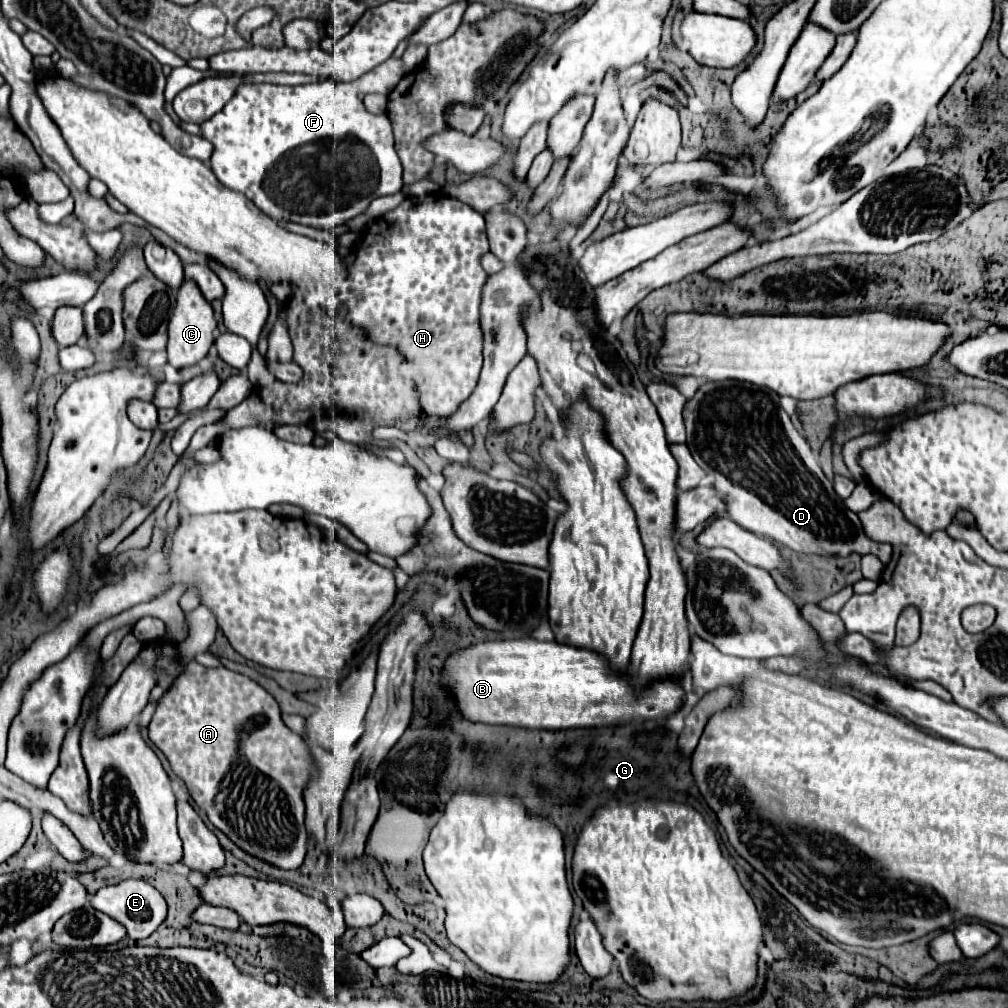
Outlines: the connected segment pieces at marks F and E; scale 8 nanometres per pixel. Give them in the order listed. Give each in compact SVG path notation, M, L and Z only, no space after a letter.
M389 58L383 64L379 64L377 68L373 68L371 72L363 74L361 78L353 80L353 82L335 82L335 80L323 80L323 82L313 82L313 84L303 84L303 86L275 86L275 84L249 84L249 86L241 86L237 90L237 94L223 106L223 110L215 114L212 118L201 124L202 137L209 140L213 146L213 156L211 156L211 170L213 174L219 178L219 182L223 182L227 188L241 192L243 196L247 196L259 210L263 210L267 216L275 218L275 220L289 220L289 222L299 222L305 226L313 226L313 228L335 228L339 224L345 224L347 220L355 218L357 214L361 214L371 200L385 196L385 194L395 194L403 188L403 168L401 162L397 158L397 152L393 148L393 130L391 130L391 122L387 116L375 116L369 114L361 102L361 92L363 90L391 90L397 86L397 82L403 78L401 74L401 60Z
M125 880L115 886L105 886L91 896L91 904L97 910L111 916L113 920L117 920L119 924L123 924L131 940L141 940L141 938L151 936L167 916L165 898L151 884L143 880Z

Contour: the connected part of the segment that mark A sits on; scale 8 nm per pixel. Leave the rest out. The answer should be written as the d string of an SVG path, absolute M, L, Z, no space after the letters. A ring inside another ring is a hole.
M193 660L193 662L189 662L185 666L185 670L177 678L175 686L163 694L163 698L161 698L161 702L159 702L159 706L157 706L155 714L153 714L153 720L149 724L149 738L169 758L173 772L187 784L189 794L193 796L197 806L205 810L209 822L215 828L223 830L227 834L227 838L231 838L239 848L243 848L245 852L249 852L249 854L253 854L253 856L257 856L257 858L261 858L265 862L271 862L275 866L279 866L279 868L285 868L285 870L293 870L293 868L299 868L303 864L309 836L307 836L307 830L305 830L305 824L303 824L305 802L303 802L301 794L303 794L303 788L305 788L305 784L309 782L309 776L311 776L311 756L309 756L309 750L307 750L305 742L283 724L279 706L277 706L275 698L267 690L263 690L257 682L249 680L243 674L231 672L231 670L223 668L223 666L219 666L219 668L205 668L205 666L201 666L201 664L197 664Z

